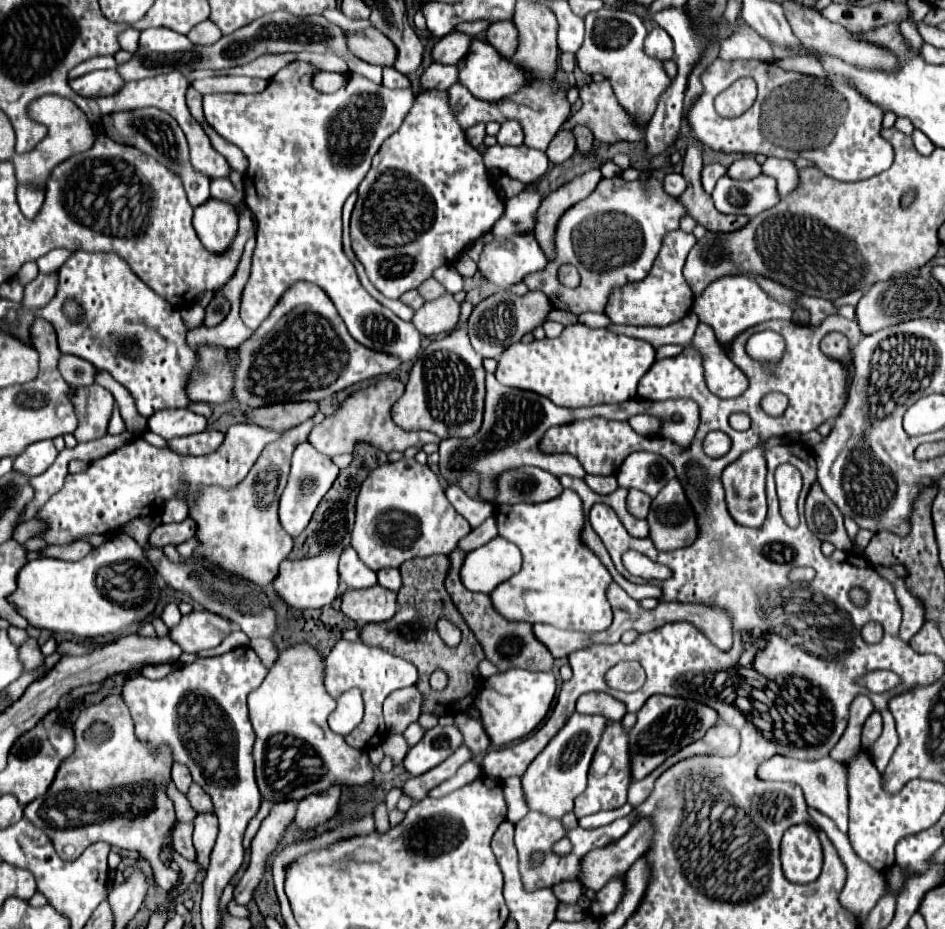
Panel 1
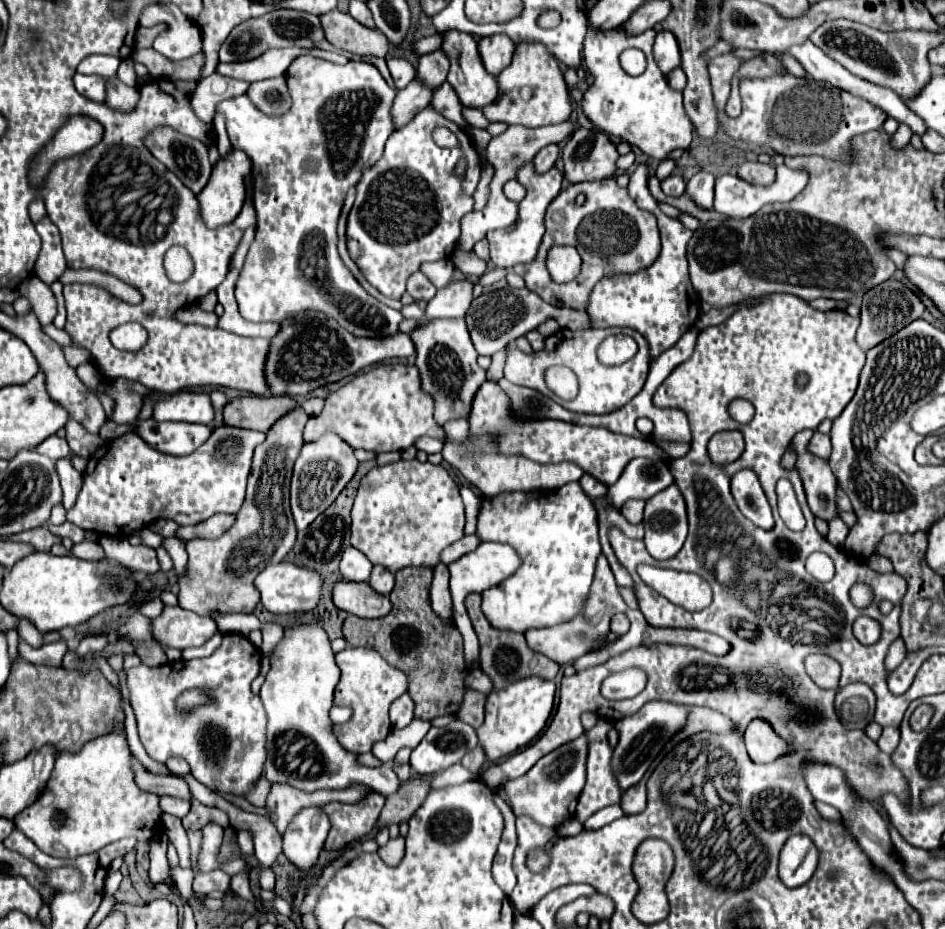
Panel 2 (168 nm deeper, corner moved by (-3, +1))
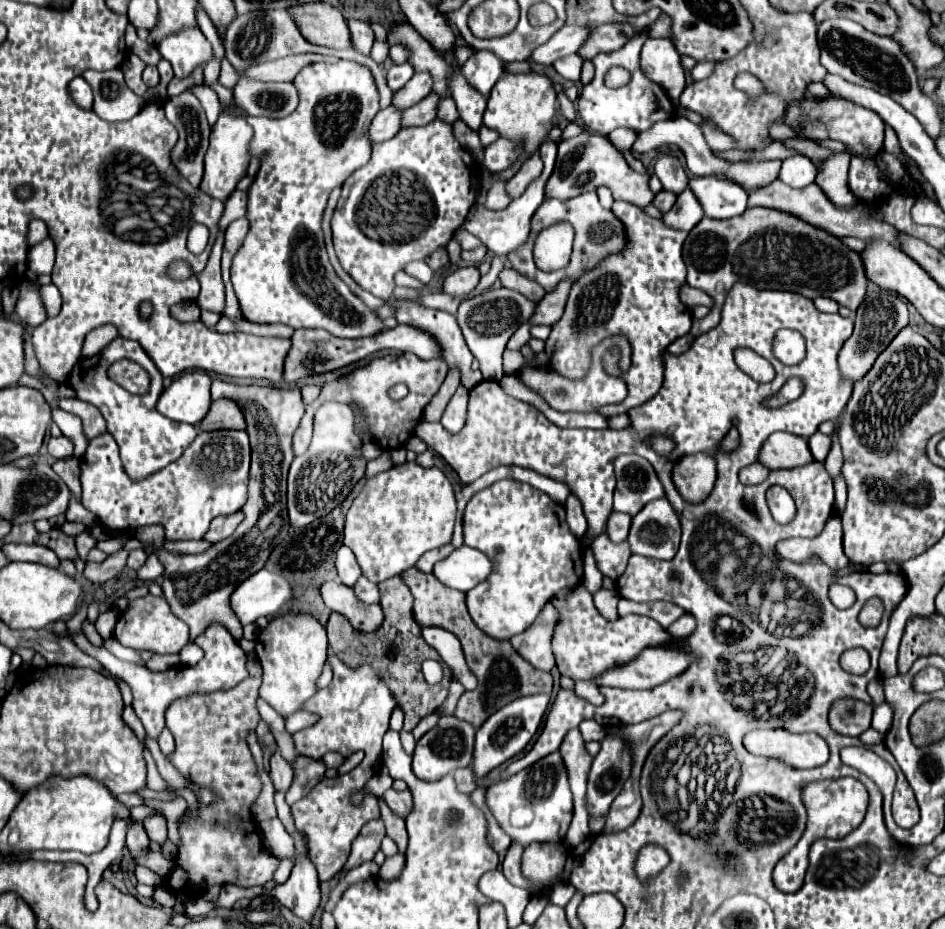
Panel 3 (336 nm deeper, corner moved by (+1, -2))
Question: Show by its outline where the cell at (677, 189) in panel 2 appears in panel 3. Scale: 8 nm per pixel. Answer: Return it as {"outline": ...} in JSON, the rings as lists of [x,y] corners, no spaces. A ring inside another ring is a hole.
{"outline":[[[660,191],[660,193],[654,197],[652,203],[654,203],[662,213],[666,213],[666,211],[672,209],[674,201],[676,201],[676,195],[674,195],[674,193],[670,193],[670,191]]]}

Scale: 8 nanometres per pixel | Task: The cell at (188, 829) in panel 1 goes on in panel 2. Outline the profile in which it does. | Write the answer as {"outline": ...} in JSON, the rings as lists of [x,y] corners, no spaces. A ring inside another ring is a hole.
{"outline":[[[192,798],[192,810],[182,818],[182,824],[184,824],[184,830],[186,832],[196,832],[200,830],[208,820],[220,820],[222,826],[228,826],[228,816],[218,810],[218,808],[208,808],[204,804],[200,804],[196,798]]]}

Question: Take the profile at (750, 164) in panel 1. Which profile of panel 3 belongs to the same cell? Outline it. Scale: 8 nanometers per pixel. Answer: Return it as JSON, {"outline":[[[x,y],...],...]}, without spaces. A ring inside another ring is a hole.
{"outline":[[[780,179],[774,181],[772,185],[768,187],[762,187],[762,189],[756,189],[756,191],[750,191],[748,193],[748,205],[750,207],[768,207],[768,209],[778,209],[778,211],[784,211],[784,213],[790,213],[790,215],[796,215],[798,219],[804,219],[806,223],[812,223],[816,227],[822,227],[826,231],[830,231],[832,235],[836,237],[844,237],[844,235],[852,235],[852,237],[860,237],[860,239],[884,239],[888,241],[890,245],[898,247],[896,243],[896,235],[898,231],[888,225],[888,223],[880,223],[880,221],[874,221],[864,205],[858,205],[854,209],[840,209],[836,207],[834,203],[830,203],[830,199],[820,191],[818,185],[808,185],[804,189],[792,189],[788,187],[786,183],[782,183]]]}

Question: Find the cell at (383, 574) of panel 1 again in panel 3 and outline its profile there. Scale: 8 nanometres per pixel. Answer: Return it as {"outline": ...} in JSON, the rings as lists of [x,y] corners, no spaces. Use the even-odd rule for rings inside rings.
{"outline":[[[360,577],[358,579],[358,583],[354,585],[354,593],[356,593],[356,597],[362,601],[362,603],[378,603],[378,599],[380,599],[380,593],[378,593],[378,585],[376,583],[372,583],[372,581],[368,581],[366,577]]]}

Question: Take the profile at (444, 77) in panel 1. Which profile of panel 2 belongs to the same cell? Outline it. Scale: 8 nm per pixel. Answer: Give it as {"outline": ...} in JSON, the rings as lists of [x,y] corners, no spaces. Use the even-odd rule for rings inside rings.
{"outline":[[[414,78],[412,84],[398,90],[394,106],[392,106],[392,116],[394,116],[396,128],[404,126],[420,110],[424,110],[432,102],[432,96],[434,96],[434,90],[428,88],[424,82],[420,82],[420,78]]]}

